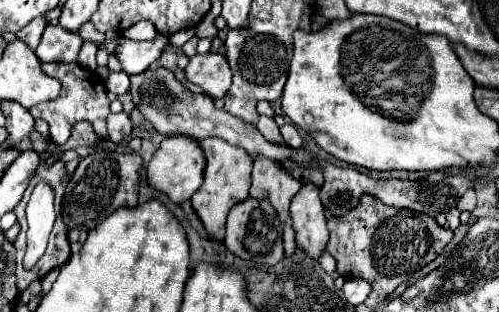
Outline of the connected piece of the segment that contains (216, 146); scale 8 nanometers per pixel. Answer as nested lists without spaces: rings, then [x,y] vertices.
[[[217,138],[197,140],[197,146],[205,154],[205,174],[203,174],[205,180],[203,180],[201,188],[191,196],[191,206],[193,206],[195,214],[199,216],[199,220],[203,222],[209,238],[223,242],[225,218],[227,218],[229,210],[235,204],[247,200],[247,196],[249,196],[253,160],[249,158],[249,154],[245,154],[245,150],[235,150],[235,146],[227,146],[227,142],[221,142]]]

